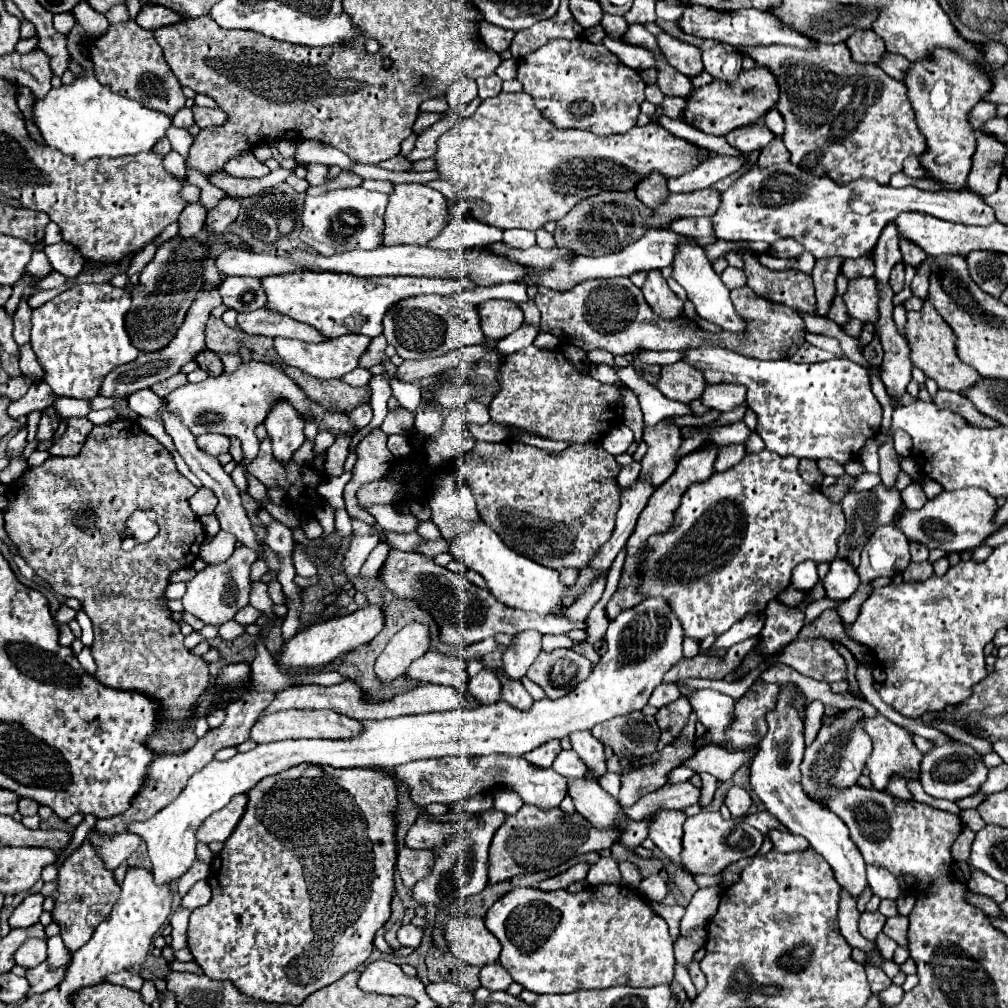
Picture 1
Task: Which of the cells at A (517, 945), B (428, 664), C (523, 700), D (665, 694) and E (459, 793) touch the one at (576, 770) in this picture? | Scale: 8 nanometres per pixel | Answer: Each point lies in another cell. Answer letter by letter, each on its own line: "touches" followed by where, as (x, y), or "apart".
A: apart
B: apart
C: apart
D: apart
E: touches (560, 773)

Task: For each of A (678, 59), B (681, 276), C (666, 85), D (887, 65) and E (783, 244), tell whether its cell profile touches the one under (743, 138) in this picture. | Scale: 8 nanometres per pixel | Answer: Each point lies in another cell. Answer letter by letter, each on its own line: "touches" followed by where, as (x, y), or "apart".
A: apart
B: apart
C: apart
D: apart
E: apart

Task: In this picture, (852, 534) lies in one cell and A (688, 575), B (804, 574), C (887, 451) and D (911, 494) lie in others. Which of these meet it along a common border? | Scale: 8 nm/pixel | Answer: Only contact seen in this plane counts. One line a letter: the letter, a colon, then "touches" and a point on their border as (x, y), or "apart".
A: touches (844, 529)
B: apart
C: touches (886, 486)
D: touches (901, 499)

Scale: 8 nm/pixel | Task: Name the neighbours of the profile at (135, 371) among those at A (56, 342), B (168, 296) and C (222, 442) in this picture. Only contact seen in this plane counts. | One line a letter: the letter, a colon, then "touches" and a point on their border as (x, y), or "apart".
A: touches (116, 367)
B: touches (177, 328)
C: apart

